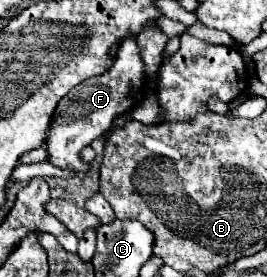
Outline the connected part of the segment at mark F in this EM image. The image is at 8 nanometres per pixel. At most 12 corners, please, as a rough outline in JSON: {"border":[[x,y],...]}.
{"border":[[136,38],[114,66],[60,100],[46,138],[58,168],[142,100],[146,64]]}

